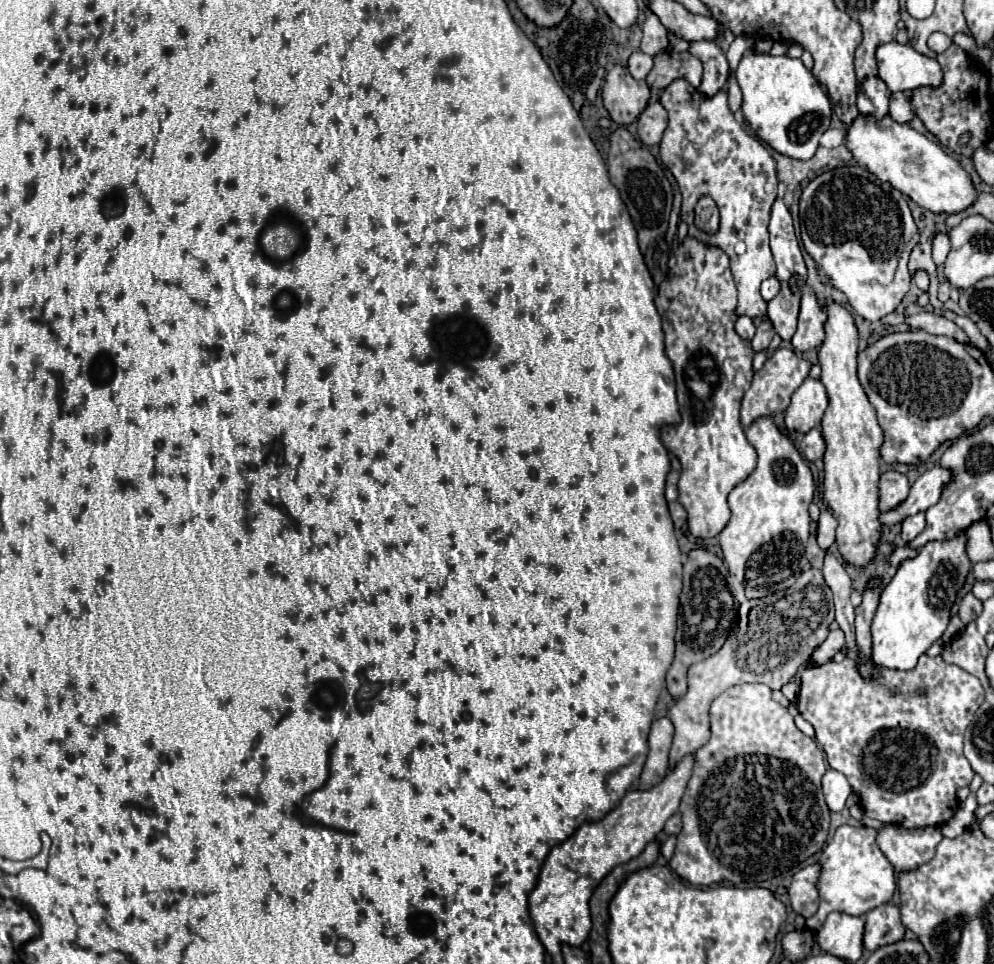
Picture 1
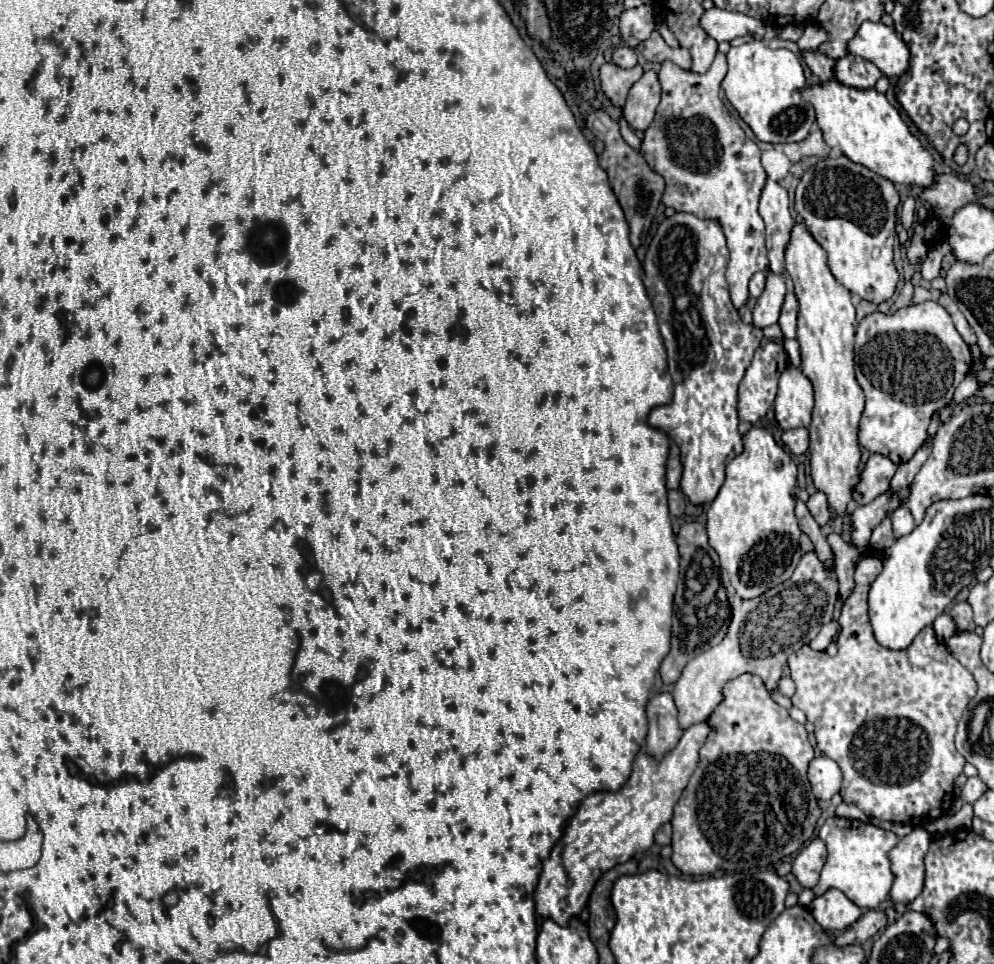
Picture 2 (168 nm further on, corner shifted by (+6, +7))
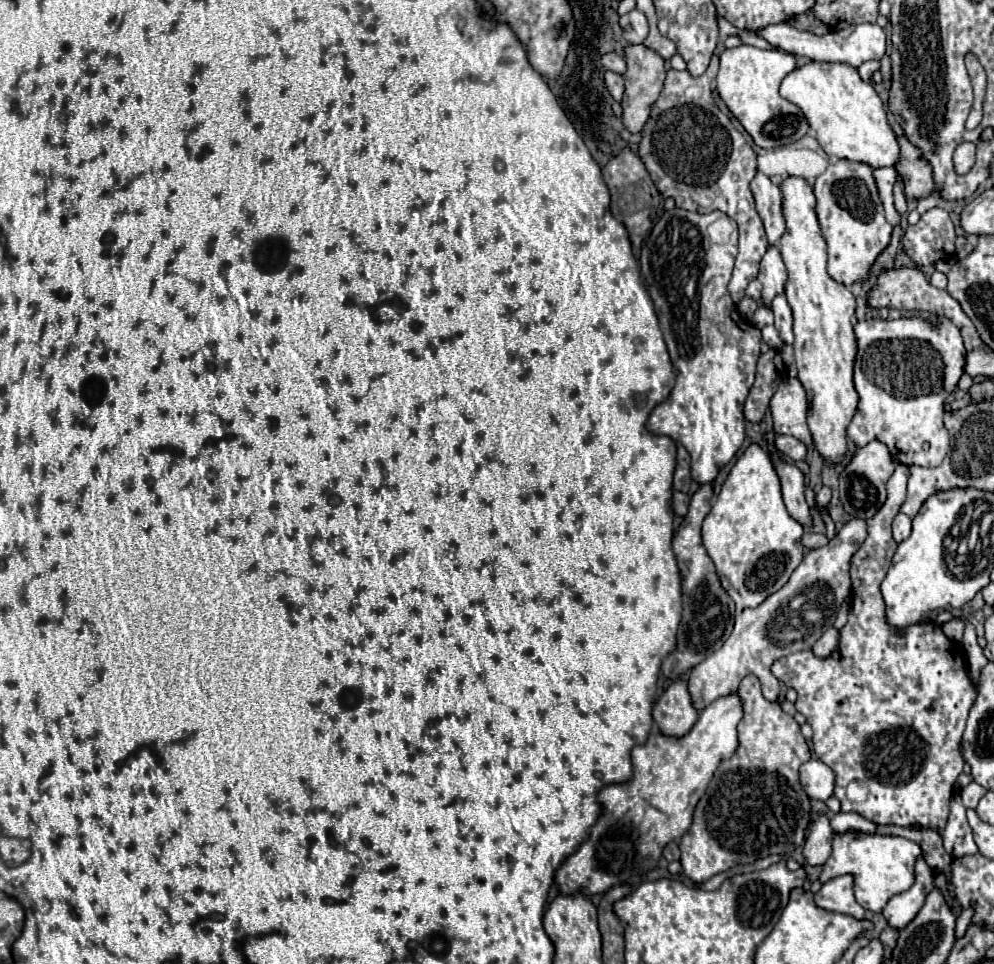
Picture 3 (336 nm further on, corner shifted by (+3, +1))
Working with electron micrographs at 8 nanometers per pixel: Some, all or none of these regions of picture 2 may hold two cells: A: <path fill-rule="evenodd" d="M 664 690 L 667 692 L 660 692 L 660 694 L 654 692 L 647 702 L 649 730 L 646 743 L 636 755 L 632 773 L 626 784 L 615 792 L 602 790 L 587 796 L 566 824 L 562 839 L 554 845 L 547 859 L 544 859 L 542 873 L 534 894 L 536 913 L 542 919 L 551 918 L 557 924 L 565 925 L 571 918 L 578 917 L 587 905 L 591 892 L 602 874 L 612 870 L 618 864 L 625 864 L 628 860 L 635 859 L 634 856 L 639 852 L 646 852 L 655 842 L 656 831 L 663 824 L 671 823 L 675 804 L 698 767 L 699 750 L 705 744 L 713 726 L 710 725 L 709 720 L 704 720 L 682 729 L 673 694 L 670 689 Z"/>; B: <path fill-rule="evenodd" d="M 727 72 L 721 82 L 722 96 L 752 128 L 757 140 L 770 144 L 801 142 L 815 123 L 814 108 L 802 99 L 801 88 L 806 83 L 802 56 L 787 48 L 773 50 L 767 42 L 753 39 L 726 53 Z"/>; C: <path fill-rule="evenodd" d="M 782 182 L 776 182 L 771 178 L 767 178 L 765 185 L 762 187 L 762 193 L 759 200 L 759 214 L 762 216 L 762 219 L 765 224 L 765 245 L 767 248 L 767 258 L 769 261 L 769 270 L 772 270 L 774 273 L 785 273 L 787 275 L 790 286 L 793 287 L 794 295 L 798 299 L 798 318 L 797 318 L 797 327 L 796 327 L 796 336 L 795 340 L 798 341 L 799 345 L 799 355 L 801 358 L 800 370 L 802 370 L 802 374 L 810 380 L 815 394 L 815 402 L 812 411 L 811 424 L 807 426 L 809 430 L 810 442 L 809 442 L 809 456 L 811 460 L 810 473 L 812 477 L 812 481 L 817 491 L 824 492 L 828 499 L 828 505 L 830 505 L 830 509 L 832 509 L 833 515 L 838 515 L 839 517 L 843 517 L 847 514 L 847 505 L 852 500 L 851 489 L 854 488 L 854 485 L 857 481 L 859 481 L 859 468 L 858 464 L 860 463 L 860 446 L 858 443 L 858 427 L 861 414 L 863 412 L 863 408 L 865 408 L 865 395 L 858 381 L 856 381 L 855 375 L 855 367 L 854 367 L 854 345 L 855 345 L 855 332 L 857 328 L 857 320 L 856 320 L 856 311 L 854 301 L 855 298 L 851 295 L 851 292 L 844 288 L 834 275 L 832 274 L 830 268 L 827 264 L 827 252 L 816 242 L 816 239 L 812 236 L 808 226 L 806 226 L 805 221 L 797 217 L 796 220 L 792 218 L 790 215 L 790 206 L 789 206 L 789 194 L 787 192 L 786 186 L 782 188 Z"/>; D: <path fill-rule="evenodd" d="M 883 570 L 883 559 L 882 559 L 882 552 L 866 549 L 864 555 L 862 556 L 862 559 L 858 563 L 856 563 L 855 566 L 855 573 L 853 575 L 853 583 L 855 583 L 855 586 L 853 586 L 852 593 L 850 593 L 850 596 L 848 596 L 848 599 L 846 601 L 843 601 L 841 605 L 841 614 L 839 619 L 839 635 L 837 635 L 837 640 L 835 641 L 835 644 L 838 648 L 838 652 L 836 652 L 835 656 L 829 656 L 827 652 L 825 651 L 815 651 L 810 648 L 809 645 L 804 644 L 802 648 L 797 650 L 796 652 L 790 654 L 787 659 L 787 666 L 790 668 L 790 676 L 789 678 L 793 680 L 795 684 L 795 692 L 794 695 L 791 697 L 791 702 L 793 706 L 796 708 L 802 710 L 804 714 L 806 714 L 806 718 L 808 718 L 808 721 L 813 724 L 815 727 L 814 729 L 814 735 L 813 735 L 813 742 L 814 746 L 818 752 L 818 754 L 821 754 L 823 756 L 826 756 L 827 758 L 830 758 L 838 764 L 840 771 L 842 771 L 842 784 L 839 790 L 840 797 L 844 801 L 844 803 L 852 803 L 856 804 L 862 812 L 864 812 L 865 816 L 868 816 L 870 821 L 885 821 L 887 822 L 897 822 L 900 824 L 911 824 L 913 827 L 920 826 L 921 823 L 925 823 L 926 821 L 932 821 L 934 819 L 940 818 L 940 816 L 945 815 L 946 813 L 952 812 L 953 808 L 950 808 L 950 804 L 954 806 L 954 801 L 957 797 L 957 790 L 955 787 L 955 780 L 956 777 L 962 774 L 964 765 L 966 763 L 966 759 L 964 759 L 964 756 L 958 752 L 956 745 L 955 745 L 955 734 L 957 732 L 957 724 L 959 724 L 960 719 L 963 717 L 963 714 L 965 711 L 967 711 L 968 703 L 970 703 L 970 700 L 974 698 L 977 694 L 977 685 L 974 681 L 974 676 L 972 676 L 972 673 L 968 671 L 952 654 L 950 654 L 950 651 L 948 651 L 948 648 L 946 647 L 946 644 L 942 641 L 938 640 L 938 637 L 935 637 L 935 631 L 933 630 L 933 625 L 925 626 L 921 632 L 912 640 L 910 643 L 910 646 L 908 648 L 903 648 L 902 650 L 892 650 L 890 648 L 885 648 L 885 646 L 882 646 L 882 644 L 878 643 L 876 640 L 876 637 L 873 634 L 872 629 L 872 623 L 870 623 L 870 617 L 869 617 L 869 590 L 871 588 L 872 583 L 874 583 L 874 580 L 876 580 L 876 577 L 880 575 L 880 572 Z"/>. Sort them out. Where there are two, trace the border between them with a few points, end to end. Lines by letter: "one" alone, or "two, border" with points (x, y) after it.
A: two, border (684, 729), (677, 744), (659, 759), (642, 750)
B: one
C: two, border (795, 220), (790, 228), (789, 238), (785, 243), (783, 263), (785, 272)
D: one

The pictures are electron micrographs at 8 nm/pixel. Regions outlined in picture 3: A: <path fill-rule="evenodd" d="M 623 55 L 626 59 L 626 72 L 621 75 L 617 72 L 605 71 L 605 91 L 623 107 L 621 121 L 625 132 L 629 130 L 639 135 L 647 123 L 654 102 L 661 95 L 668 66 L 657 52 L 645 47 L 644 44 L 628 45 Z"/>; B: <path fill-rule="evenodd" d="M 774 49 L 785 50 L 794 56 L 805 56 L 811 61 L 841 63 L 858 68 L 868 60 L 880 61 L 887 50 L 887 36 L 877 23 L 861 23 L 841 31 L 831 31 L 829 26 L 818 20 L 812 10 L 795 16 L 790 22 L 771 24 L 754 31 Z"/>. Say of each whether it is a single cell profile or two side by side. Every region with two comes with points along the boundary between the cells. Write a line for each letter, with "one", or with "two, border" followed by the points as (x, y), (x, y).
A: two, border (622, 75), (624, 89), (620, 102)
B: two, border (788, 22), (798, 29), (812, 33), (824, 34), (830, 31)

